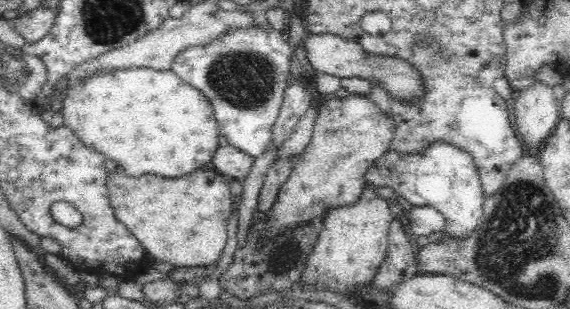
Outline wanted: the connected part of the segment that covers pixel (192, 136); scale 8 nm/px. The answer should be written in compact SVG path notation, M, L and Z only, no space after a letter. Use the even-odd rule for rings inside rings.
M116 68L98 73L74 83L66 89L61 99L61 115L69 128L87 147L96 150L107 159L115 160L129 176L138 177L147 173L177 179L197 168L211 166L211 156L219 148L217 136L220 134L214 111L199 90L186 84L170 70L155 68Z

